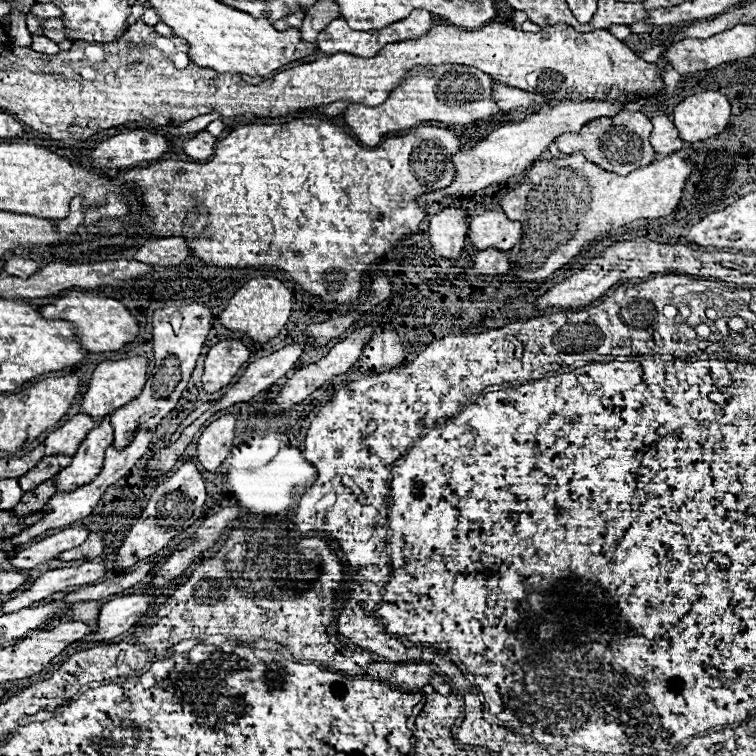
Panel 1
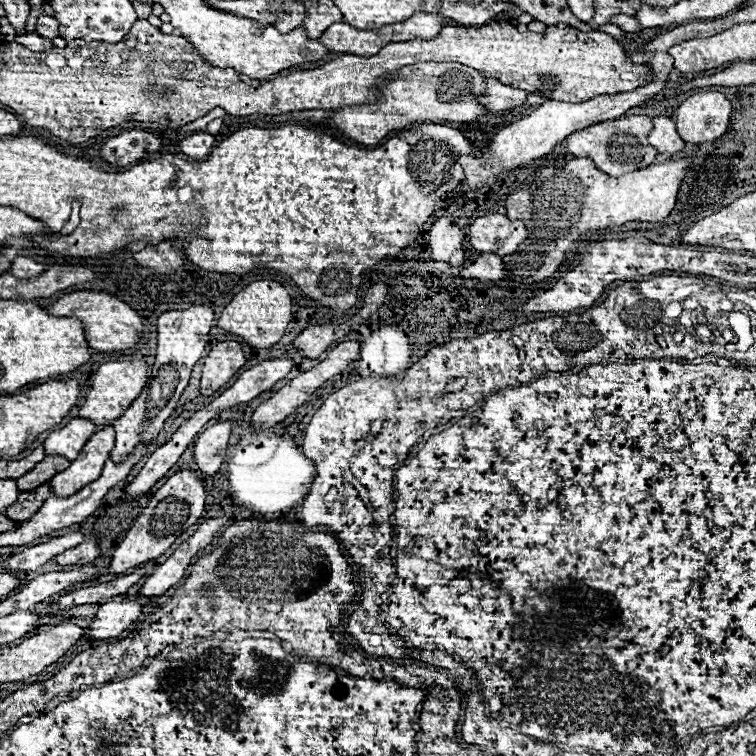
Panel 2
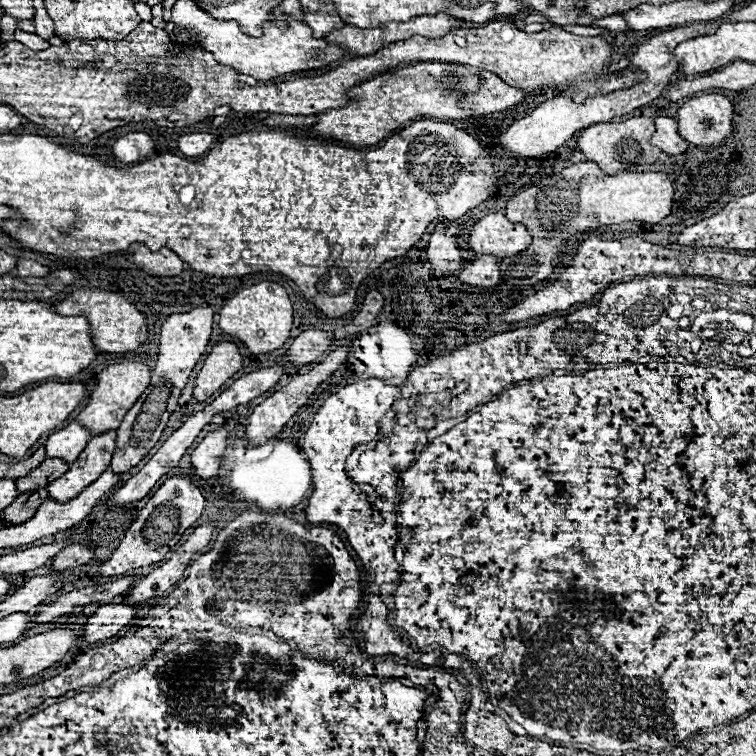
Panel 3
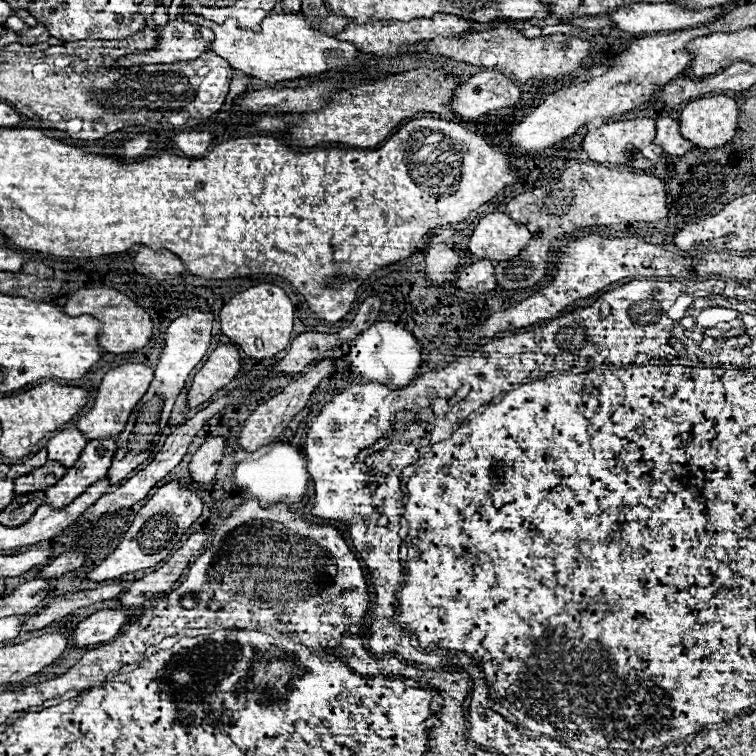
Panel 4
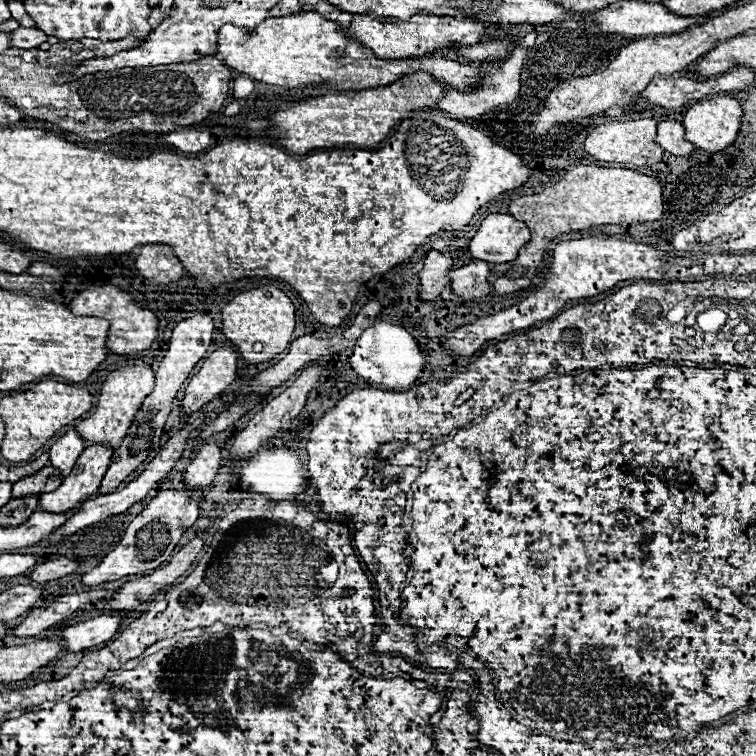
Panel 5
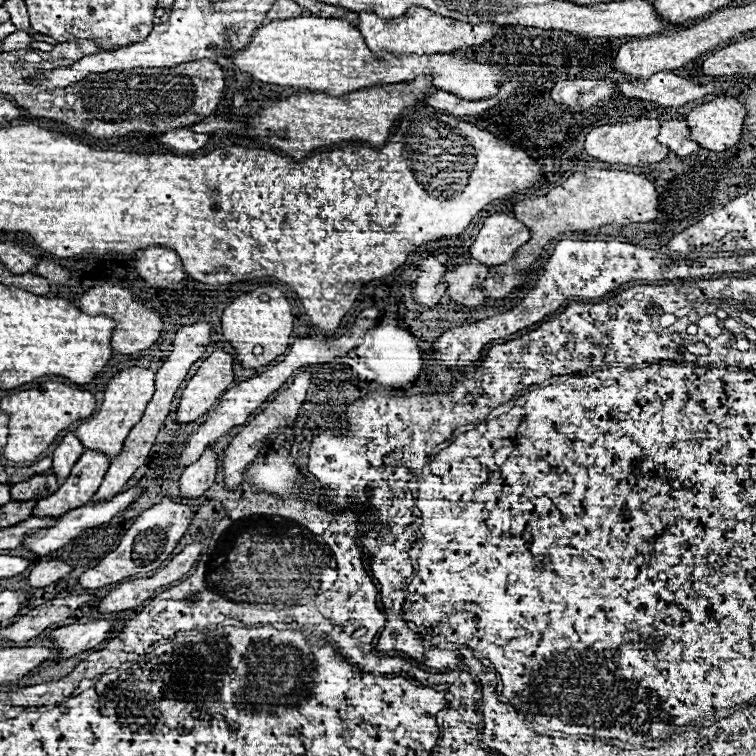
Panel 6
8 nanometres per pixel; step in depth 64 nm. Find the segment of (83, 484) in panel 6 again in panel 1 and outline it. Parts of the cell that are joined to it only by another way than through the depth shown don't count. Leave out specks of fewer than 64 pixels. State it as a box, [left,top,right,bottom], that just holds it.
[56,418,112,492]

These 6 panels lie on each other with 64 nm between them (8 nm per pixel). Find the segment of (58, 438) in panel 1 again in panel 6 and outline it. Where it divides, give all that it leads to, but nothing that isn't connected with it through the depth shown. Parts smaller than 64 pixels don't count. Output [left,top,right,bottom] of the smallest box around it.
[52,432,86,482]

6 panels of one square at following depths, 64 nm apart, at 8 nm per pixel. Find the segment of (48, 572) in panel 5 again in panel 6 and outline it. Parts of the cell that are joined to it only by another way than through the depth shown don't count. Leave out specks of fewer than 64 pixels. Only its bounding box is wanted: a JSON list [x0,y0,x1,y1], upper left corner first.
[26,560,72,588]

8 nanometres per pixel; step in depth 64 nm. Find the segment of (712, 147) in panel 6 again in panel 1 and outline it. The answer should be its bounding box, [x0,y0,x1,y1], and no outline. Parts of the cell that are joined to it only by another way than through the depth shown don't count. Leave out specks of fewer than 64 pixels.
[674,92,731,142]

